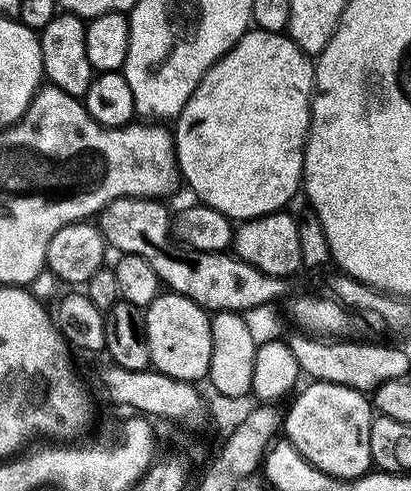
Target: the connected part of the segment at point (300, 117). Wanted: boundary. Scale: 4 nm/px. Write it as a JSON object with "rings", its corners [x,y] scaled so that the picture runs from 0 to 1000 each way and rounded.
{"rings":[[[616,59],[589,75],[589,84],[560,110],[540,116],[511,149],[482,173],[472,198],[462,198],[462,214],[443,222],[438,240],[423,251],[423,281],[433,301],[428,310],[428,338],[436,354],[457,371],[457,381],[479,397],[494,420],[528,428],[545,436],[562,450],[601,450],[647,444],[650,438],[689,432],[701,420],[698,413],[735,389],[740,369],[740,314],[749,301],[749,273],[759,261],[759,244],[752,240],[759,230],[759,198],[769,191],[769,132],[766,126],[698,69],[647,67],[630,59]]]}

